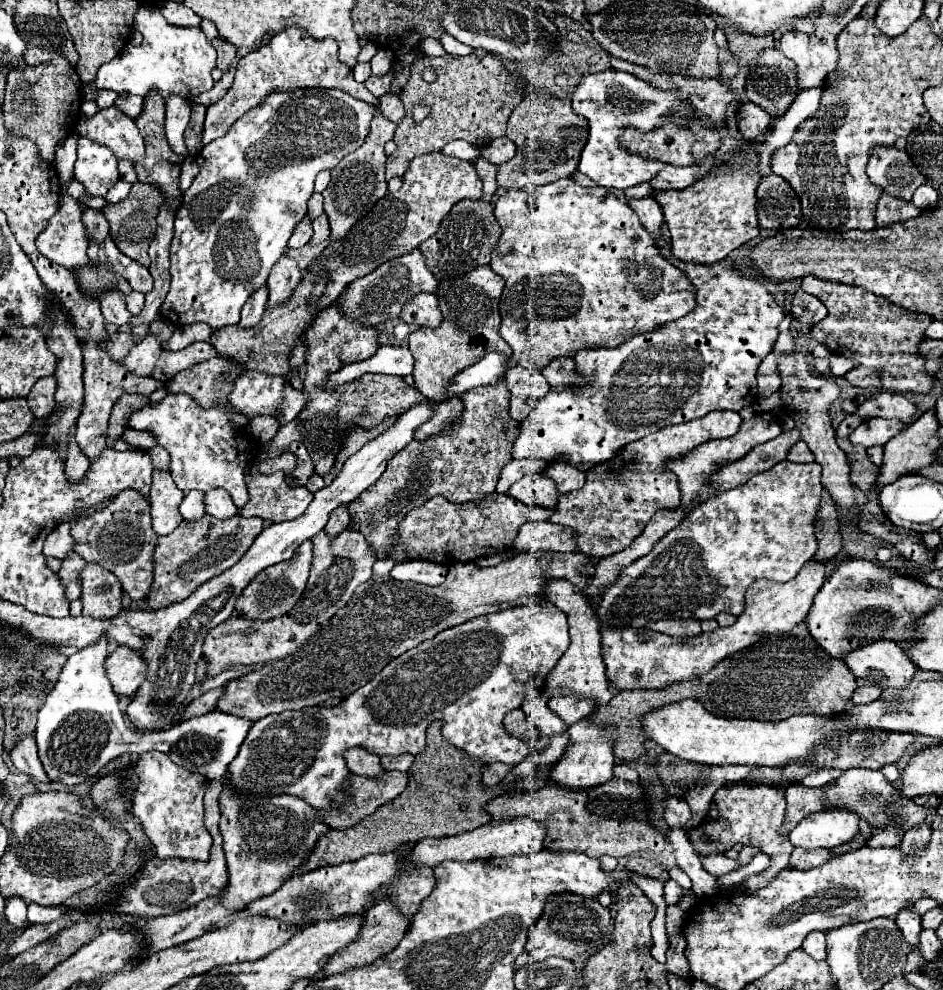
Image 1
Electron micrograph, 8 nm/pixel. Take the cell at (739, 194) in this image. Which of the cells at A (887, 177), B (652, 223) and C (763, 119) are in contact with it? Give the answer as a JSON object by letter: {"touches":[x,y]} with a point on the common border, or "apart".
{"A":"apart","B":{"touches":[661,208]},"C":{"touches":[756,137]}}

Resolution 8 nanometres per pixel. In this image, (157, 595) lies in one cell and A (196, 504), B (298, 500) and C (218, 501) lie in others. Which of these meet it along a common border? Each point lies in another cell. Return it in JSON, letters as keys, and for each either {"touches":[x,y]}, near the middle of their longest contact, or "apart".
{"A":{"touches":[195,519]},"B":{"touches":[253,516]},"C":{"touches":[221,518]}}

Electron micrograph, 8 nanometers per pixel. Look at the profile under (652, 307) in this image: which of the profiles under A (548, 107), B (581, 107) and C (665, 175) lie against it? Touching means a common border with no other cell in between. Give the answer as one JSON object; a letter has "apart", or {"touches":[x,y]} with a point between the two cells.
{"A":{"touches":[553,181]},"B":{"touches":[602,187]},"C":"apart"}

